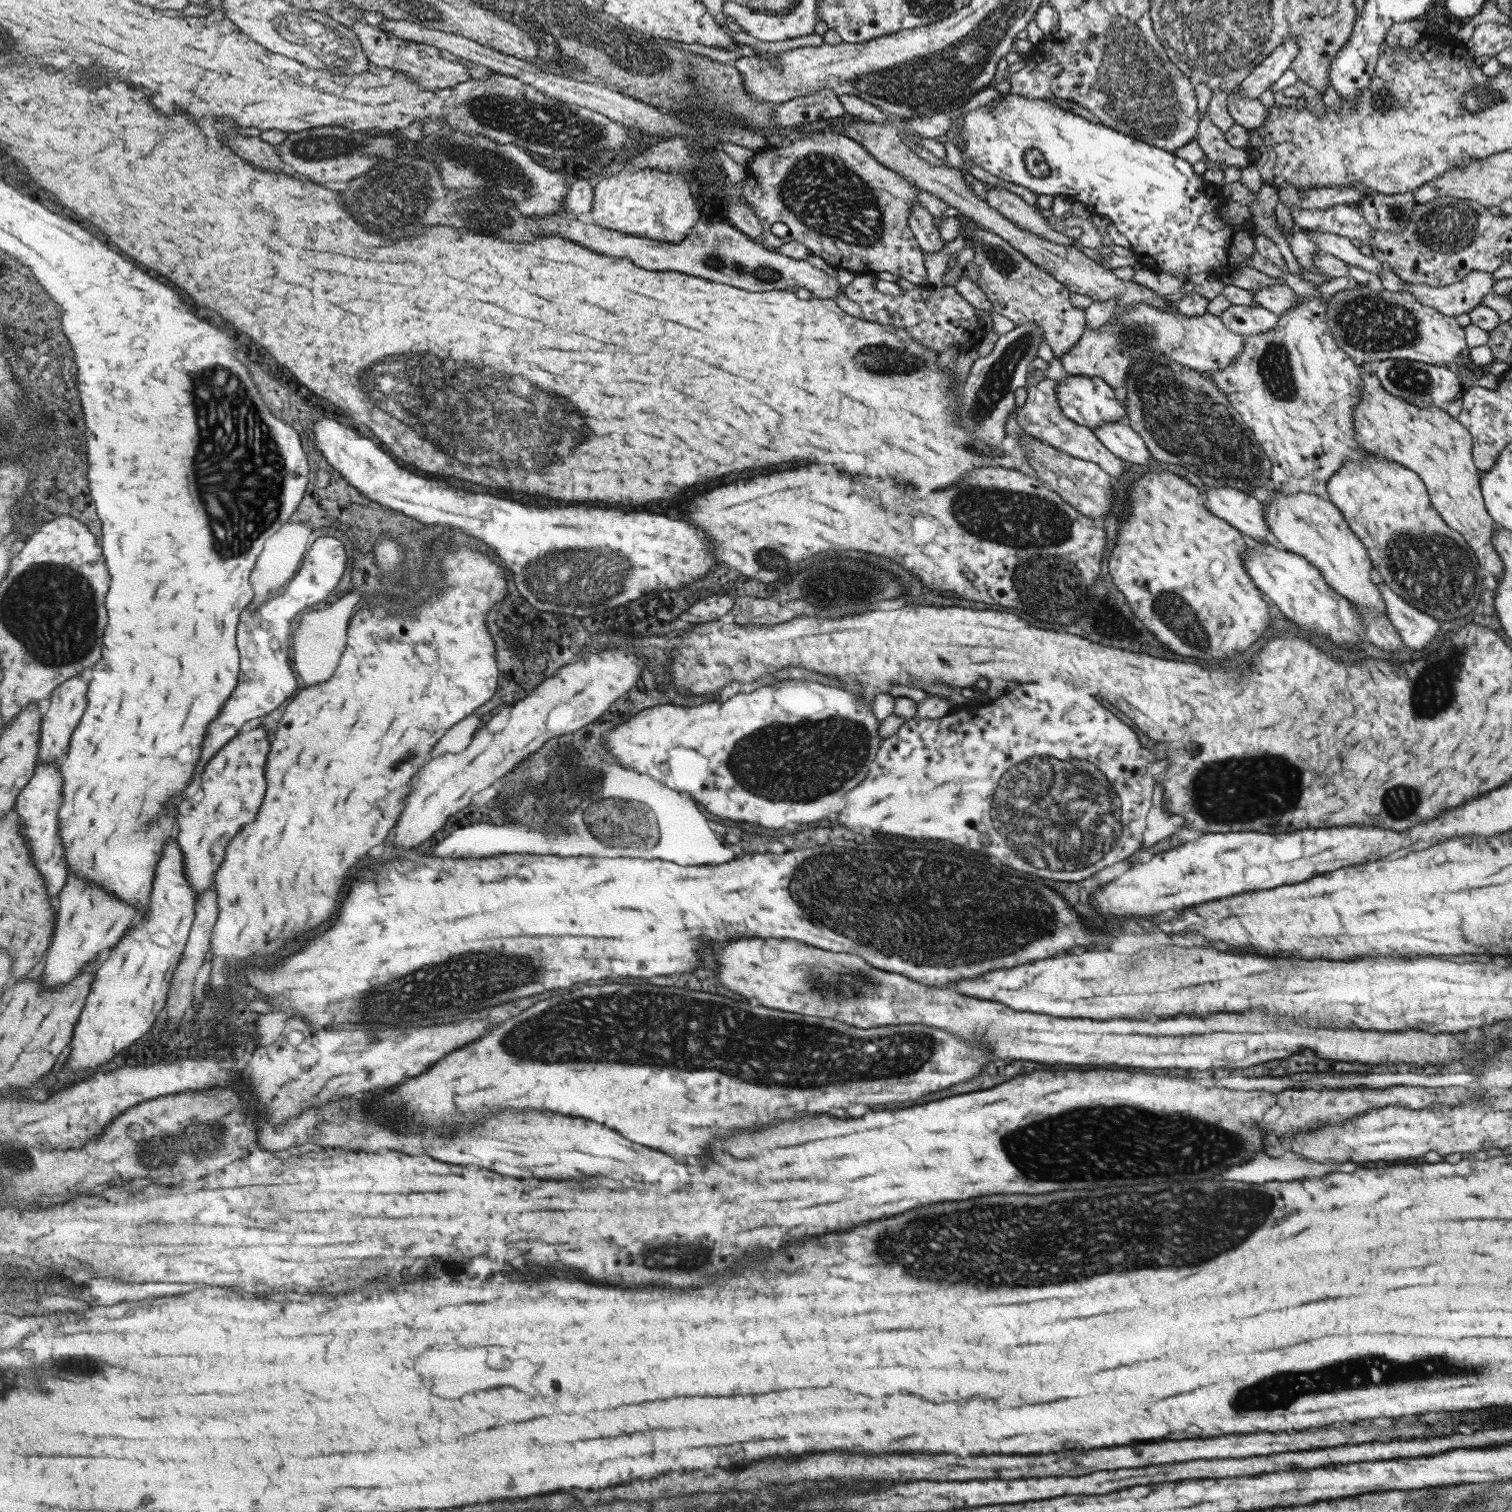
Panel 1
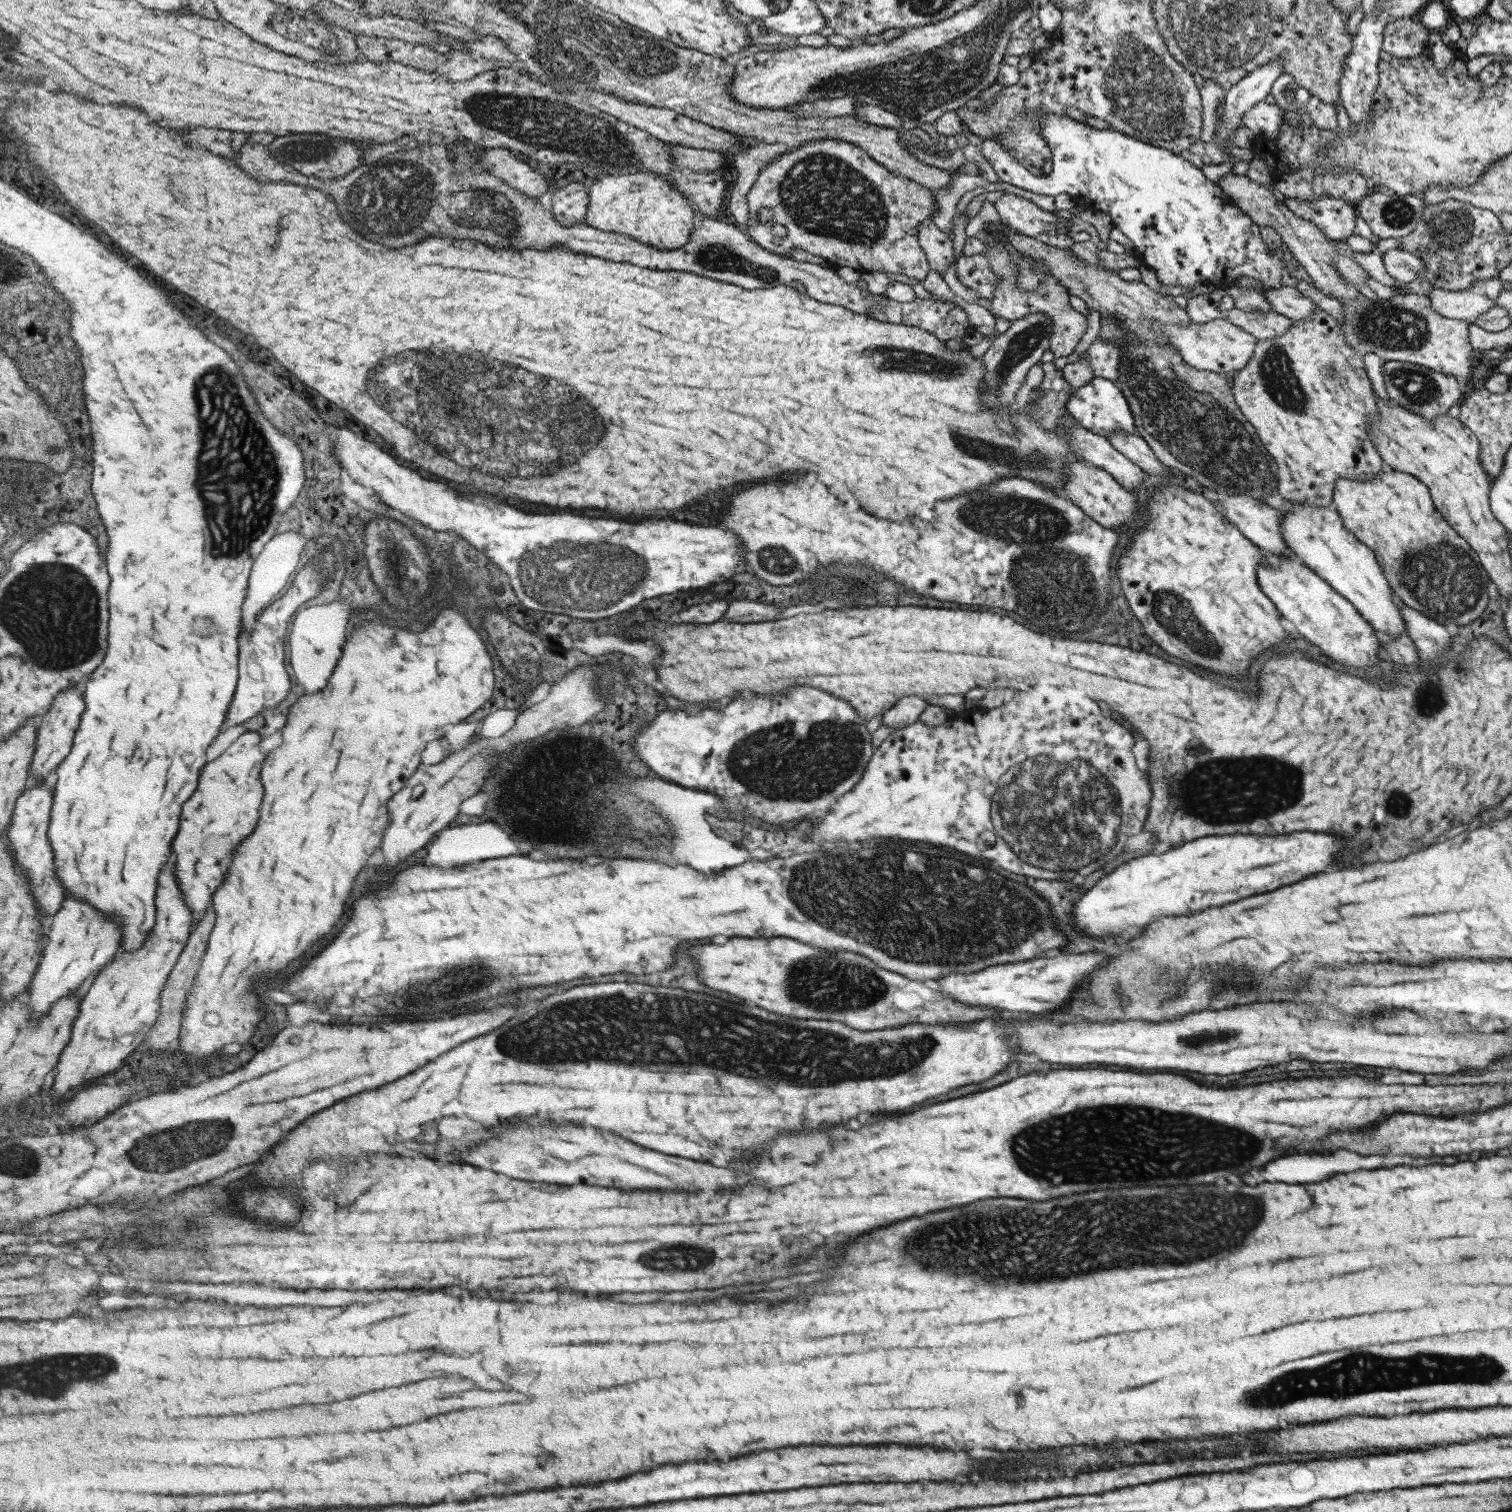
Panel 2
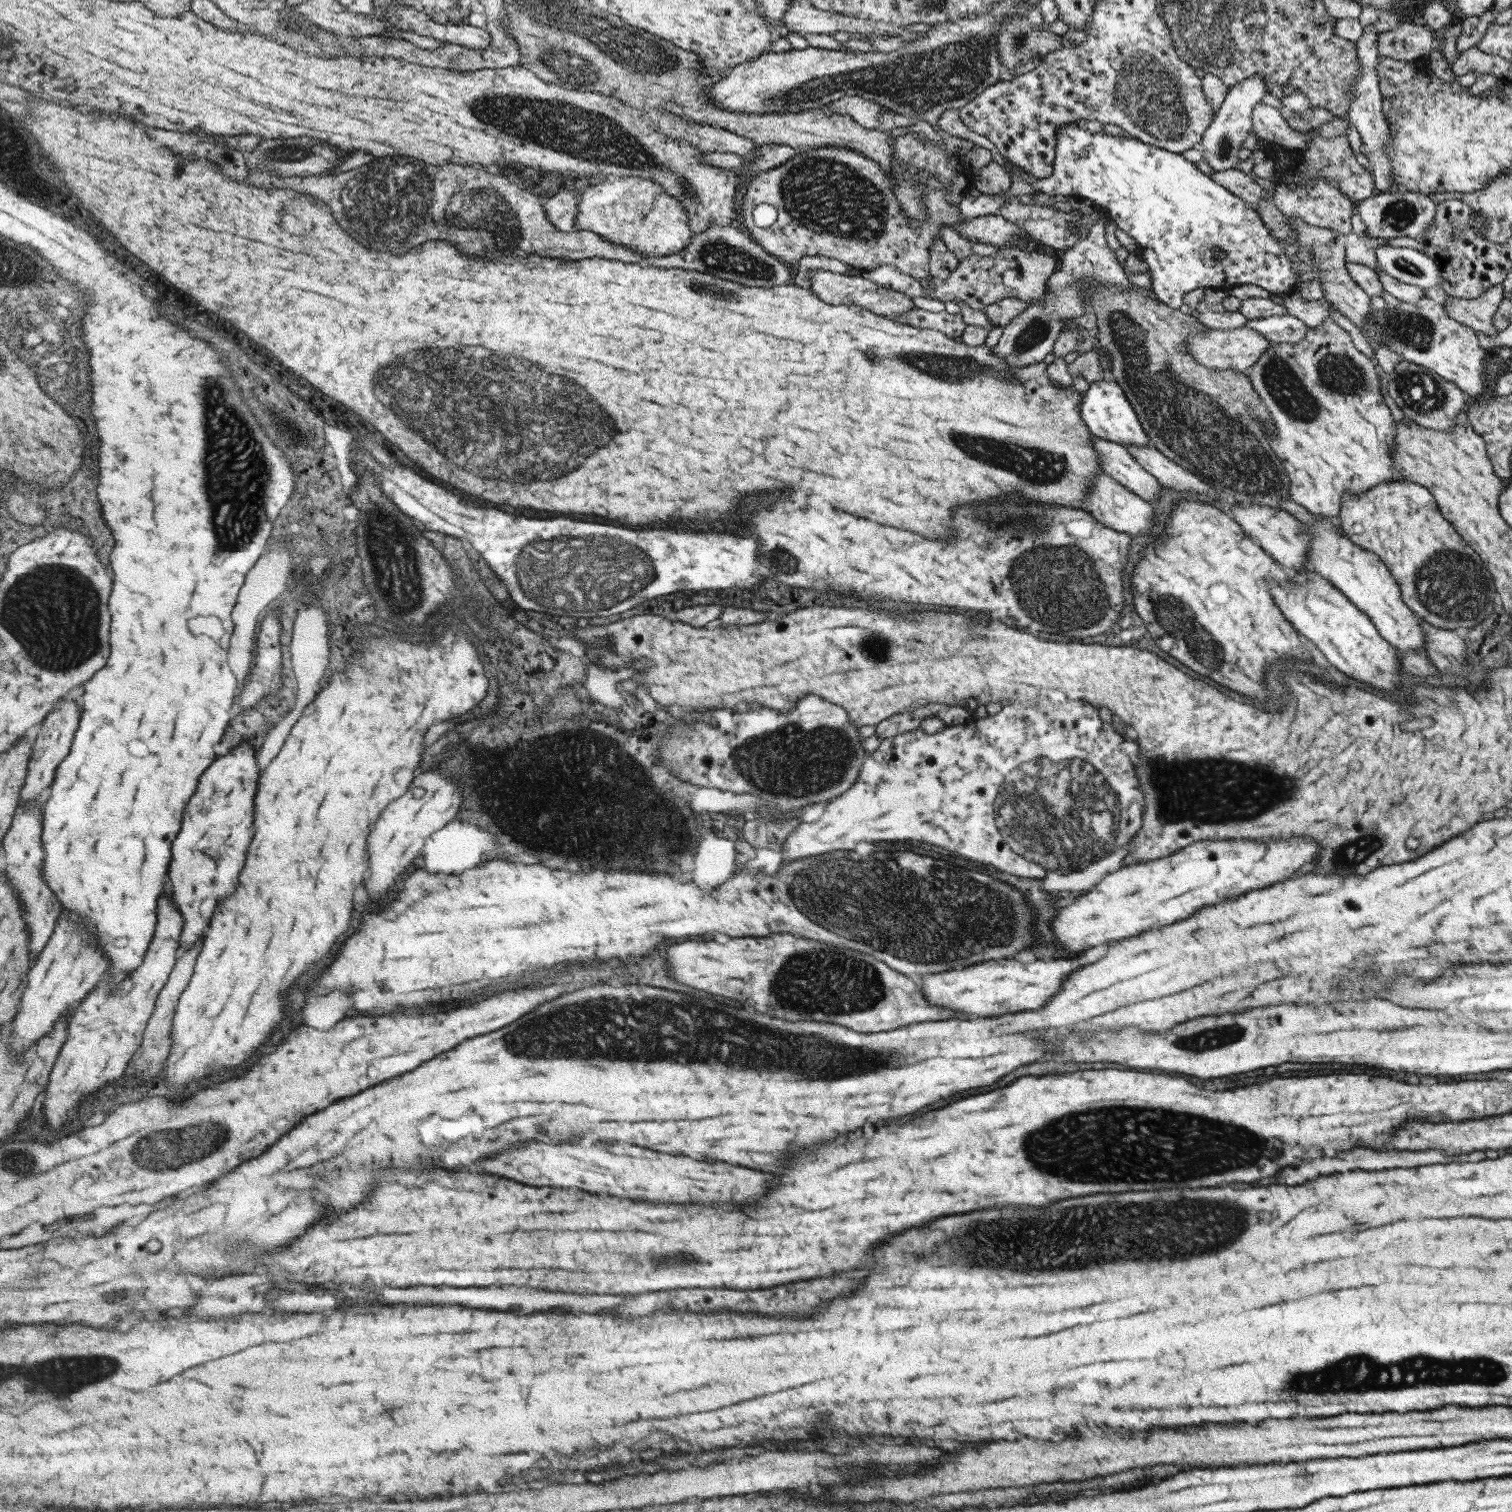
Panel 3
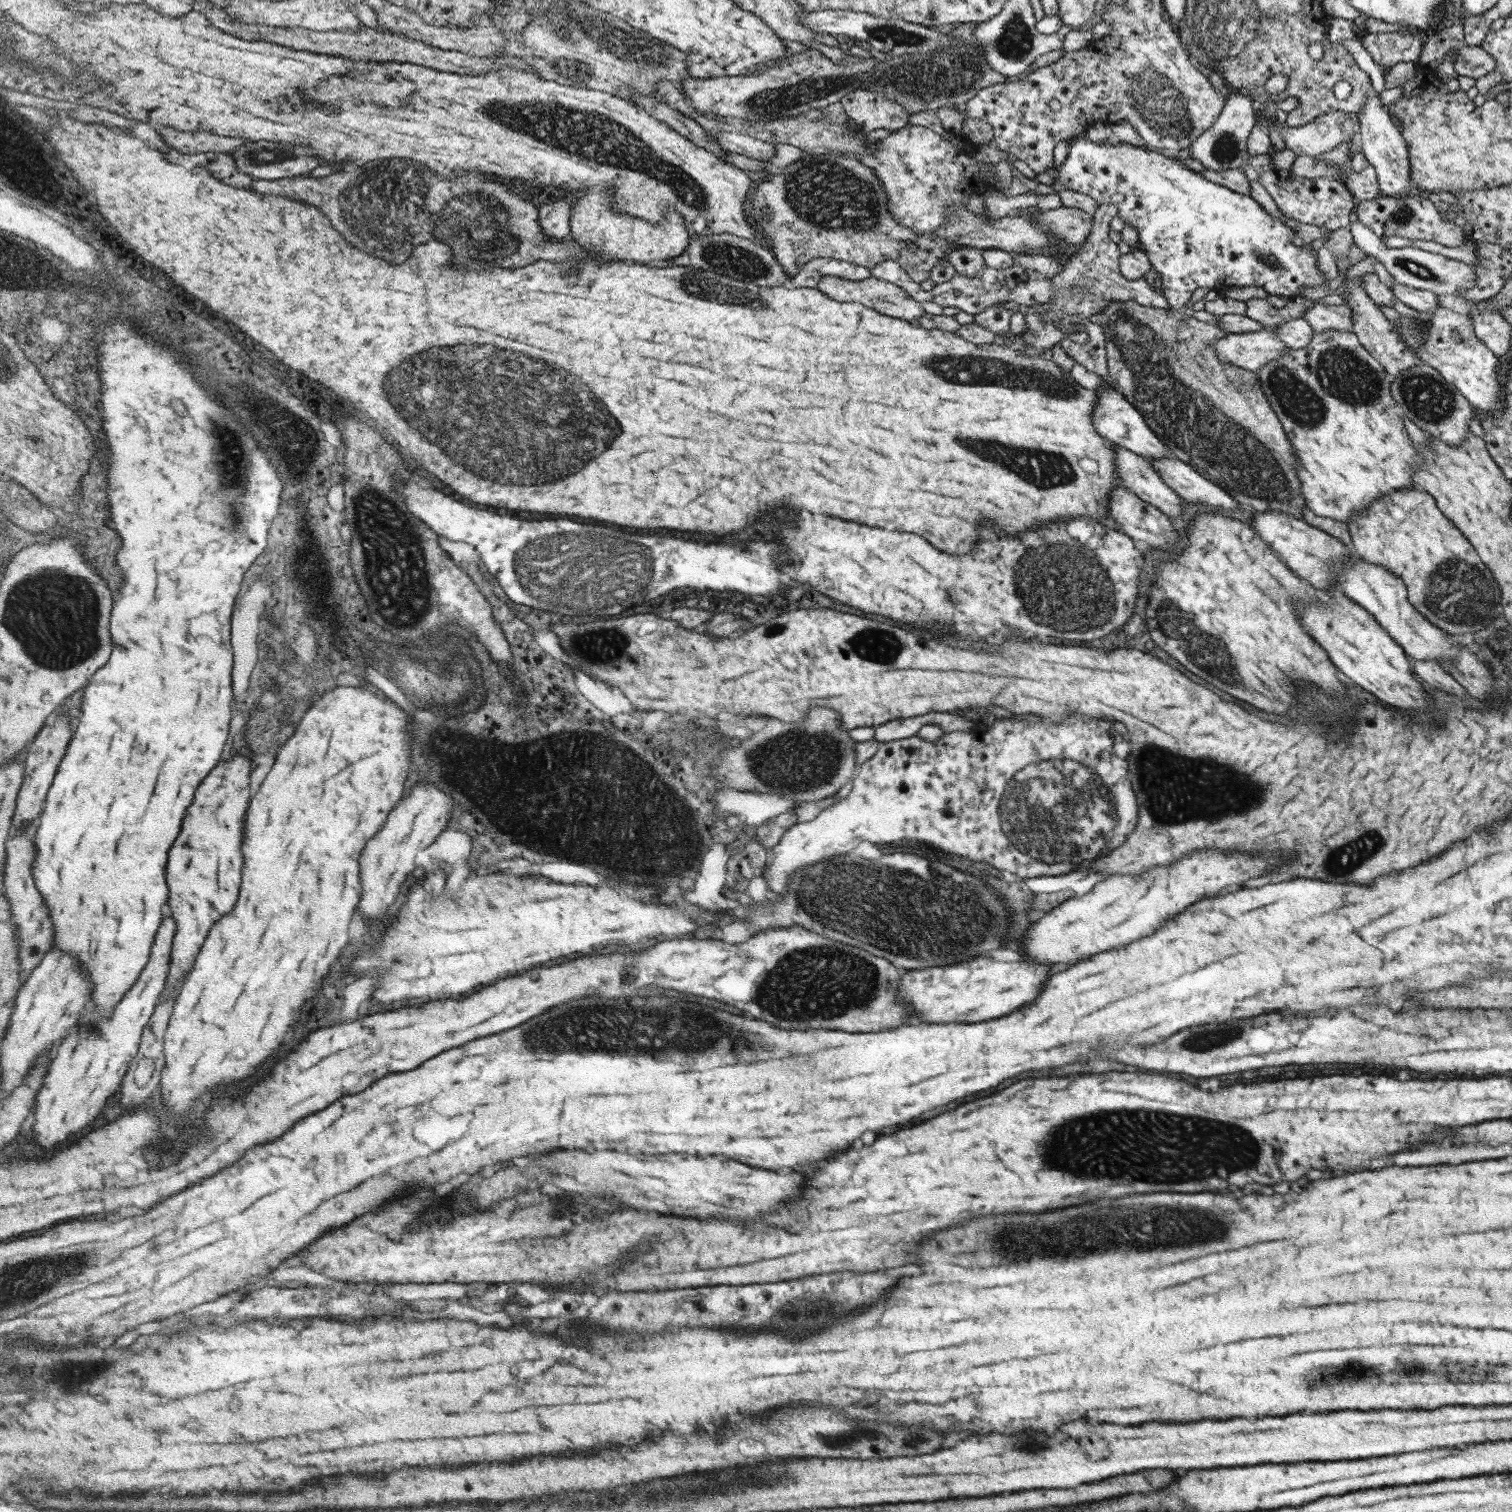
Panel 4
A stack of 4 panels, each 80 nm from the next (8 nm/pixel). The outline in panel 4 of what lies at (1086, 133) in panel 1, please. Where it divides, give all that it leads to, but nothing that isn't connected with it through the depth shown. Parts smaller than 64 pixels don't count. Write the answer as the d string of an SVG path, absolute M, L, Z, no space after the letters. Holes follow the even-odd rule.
M1085 133L1082 135L1067 138L1067 155L1056 169L1051 185L1053 193L1067 188L1087 194L1099 205L1115 205L1116 216L1137 232L1138 243L1157 274L1156 290L1165 297L1172 309L1182 310L1191 292L1197 288L1257 286L1269 295L1292 298L1300 296L1304 288L1325 286L1321 271L1315 267L1318 243L1312 241L1307 247L1299 247L1298 237L1284 224L1284 220L1265 212L1251 196L1209 182L1198 172L1182 165L1184 162L1178 157L1130 146L1126 142L1119 146L1111 146L1111 141L1095 144Z

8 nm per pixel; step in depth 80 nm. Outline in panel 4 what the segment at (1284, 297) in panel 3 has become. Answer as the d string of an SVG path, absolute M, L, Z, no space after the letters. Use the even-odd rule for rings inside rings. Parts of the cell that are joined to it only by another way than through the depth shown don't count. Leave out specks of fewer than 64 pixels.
M1315 303L1304 310L1302 318L1315 333L1329 329L1335 329L1337 332L1352 332L1352 318L1346 304Z

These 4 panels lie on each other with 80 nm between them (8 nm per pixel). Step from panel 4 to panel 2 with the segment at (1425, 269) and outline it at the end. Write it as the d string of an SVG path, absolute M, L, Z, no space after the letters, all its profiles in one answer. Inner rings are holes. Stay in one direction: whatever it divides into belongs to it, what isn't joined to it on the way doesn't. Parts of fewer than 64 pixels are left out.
M1401 248L1387 250L1382 255L1382 263L1386 273L1401 282L1413 282L1415 278L1424 280L1424 264L1410 252Z

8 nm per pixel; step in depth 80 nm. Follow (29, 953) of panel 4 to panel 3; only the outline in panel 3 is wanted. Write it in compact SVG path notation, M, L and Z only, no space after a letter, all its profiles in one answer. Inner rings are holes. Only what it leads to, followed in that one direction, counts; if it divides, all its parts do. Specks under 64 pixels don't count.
M39 799L29 801L28 803L20 803L18 812L14 816L12 827L4 839L4 852L6 858L5 874L14 884L16 891L21 896L22 905L27 912L26 920L29 920L30 949L32 950L32 964L35 966L36 960L48 946L48 942L52 939L53 931L57 926L58 918L64 910L60 898L56 892L50 887L50 884L43 876L46 863L46 848L44 845L44 805ZM25 900L25 902L23 902Z

